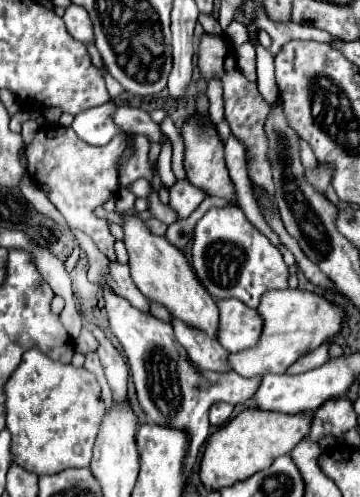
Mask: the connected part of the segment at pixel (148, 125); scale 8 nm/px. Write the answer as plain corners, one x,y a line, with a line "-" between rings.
117,105
115,107
115,113
111,115
113,123
117,127
121,127
127,135
133,135
133,133
141,133
141,135
147,135
155,141
161,141
161,129
159,125
149,117
147,111
139,109
139,107
133,107
133,105

